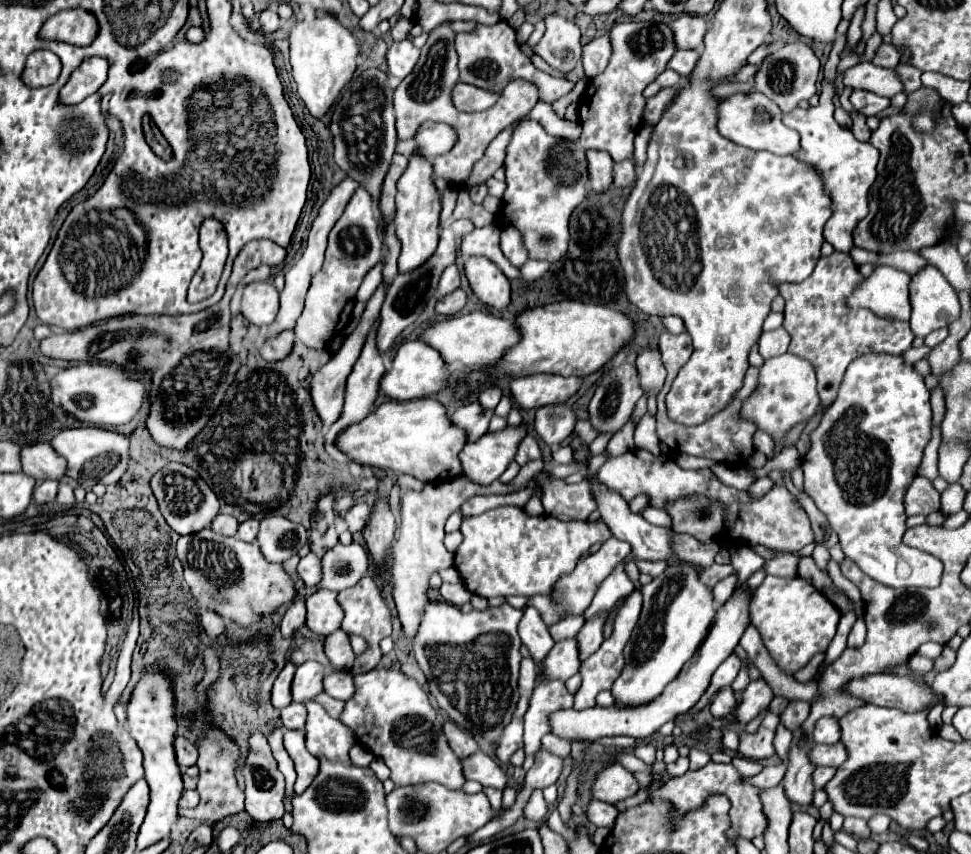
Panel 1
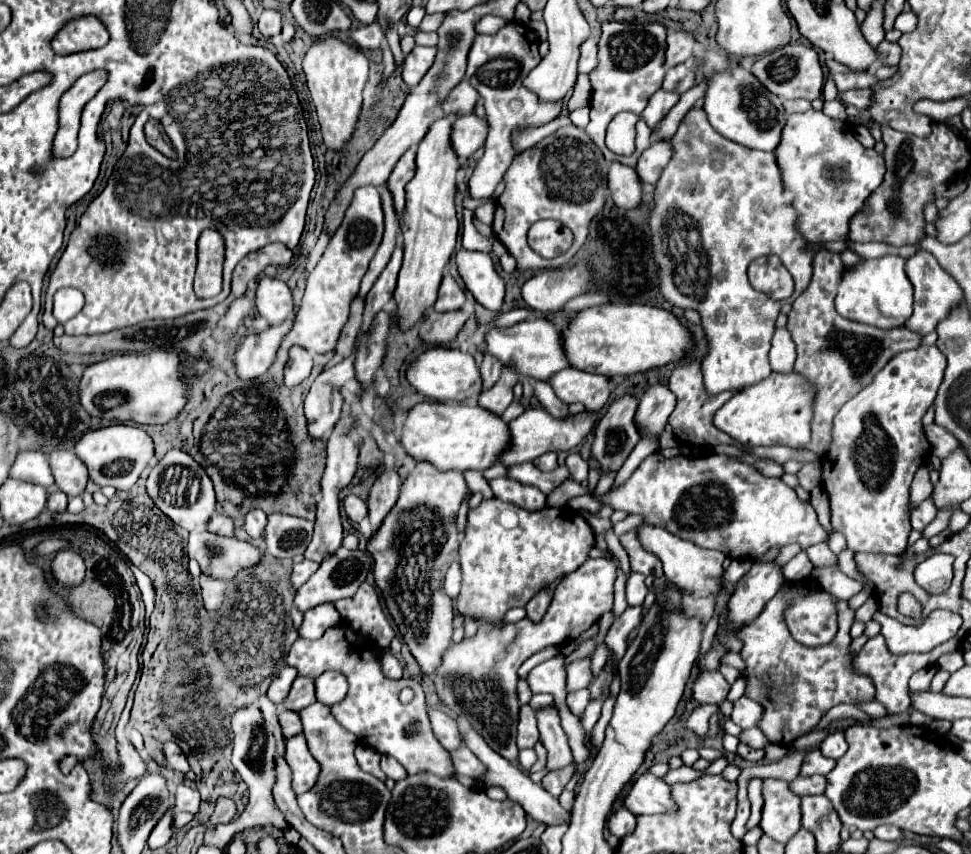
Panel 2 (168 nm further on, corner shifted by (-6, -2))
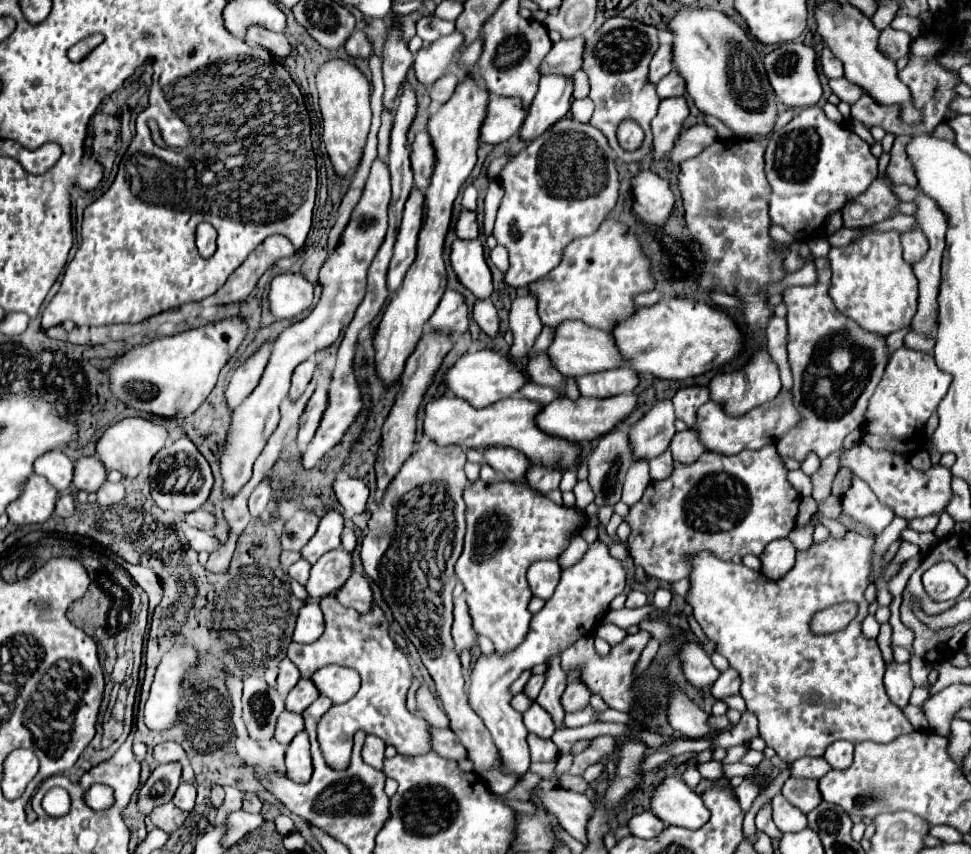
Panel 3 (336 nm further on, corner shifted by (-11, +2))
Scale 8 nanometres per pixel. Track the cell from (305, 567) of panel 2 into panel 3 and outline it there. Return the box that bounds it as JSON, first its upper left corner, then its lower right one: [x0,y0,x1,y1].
[288,558,312,586]

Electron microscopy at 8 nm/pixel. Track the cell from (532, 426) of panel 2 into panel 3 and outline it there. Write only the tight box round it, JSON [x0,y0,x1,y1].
[534,394,636,442]

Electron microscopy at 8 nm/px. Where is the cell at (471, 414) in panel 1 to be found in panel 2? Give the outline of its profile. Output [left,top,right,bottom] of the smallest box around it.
[479,366,519,414]

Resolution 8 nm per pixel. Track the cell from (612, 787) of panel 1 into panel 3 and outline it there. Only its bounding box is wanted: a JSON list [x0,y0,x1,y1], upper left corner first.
[650,778,710,830]

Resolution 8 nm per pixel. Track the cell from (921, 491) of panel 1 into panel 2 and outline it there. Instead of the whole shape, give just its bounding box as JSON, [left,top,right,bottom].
[911,498,937,532]

